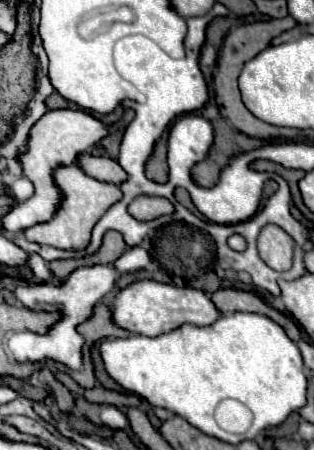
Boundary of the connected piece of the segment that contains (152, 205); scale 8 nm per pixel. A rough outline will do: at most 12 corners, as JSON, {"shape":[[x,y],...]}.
{"shape":[[137,197],[127,211],[137,221],[171,215],[167,199]]}

